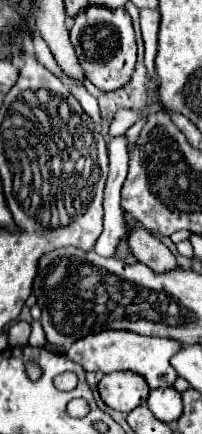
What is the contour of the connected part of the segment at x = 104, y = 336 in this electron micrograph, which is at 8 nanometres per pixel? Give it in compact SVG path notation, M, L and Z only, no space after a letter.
M103 331L103 333L95 333L91 337L83 337L75 341L67 351L67 357L79 363L85 371L93 371L93 373L105 375L113 371L135 371L147 379L151 389L157 389L157 387L173 385L173 381L177 379L169 359L179 349L181 345L177 341L163 339L163 337L145 337L145 335L127 333L127 331Z

